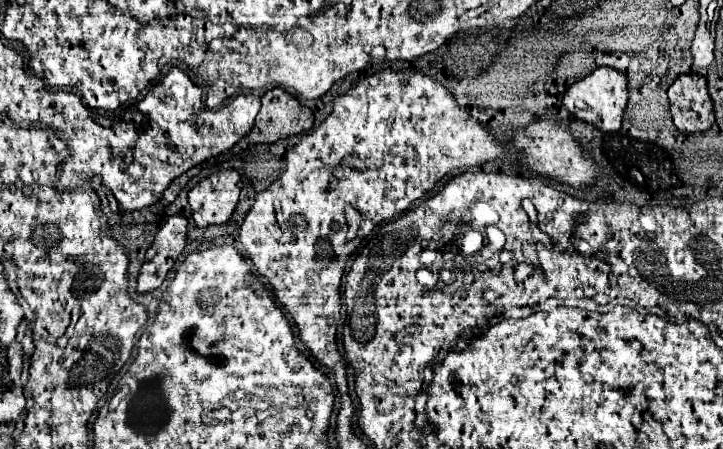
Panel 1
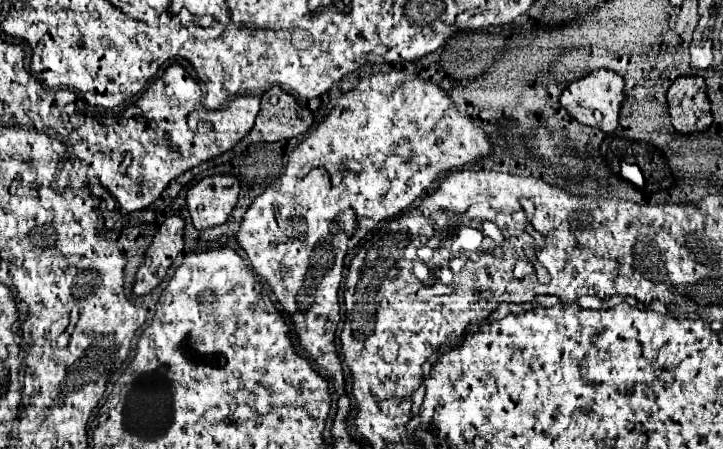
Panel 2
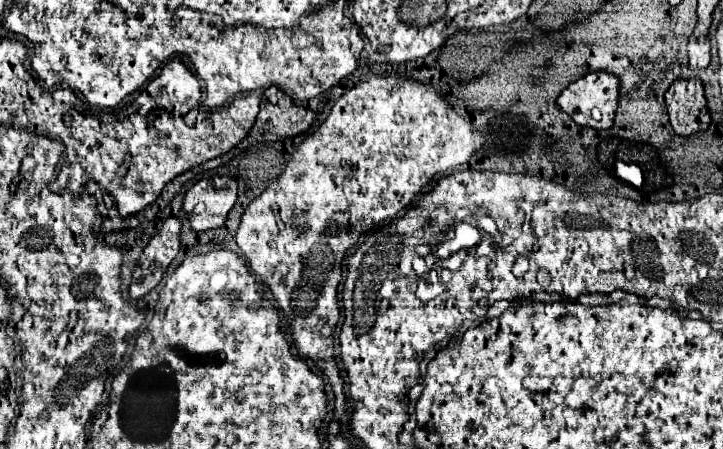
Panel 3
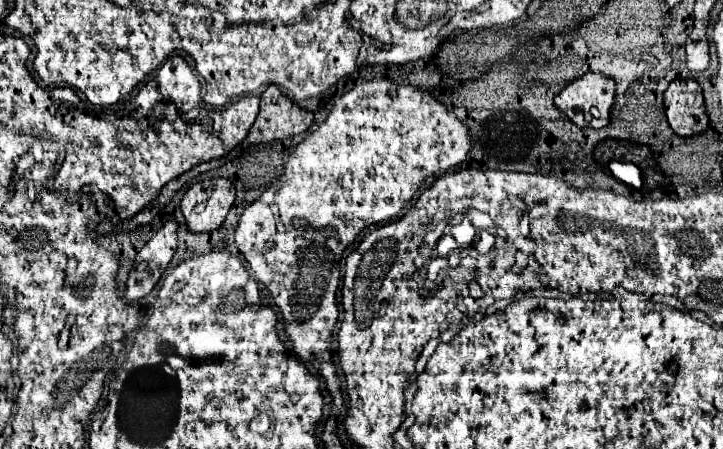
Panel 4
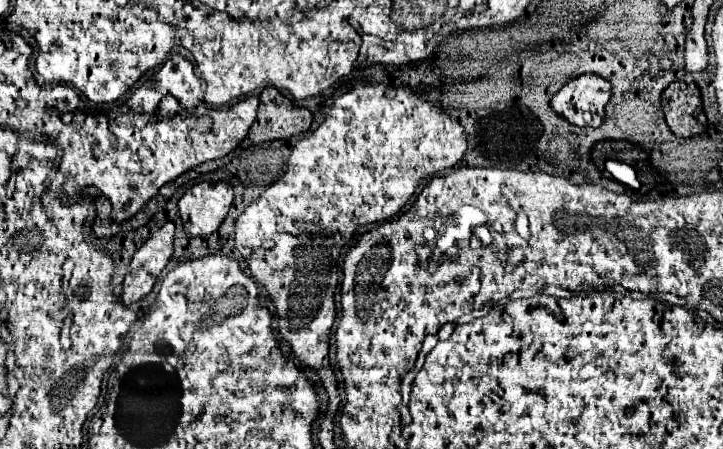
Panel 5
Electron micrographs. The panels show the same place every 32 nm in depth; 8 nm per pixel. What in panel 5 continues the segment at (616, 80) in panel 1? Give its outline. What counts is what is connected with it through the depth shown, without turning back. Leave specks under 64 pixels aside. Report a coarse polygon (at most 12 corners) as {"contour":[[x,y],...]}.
{"contour":[[598,74],[570,80],[552,108],[574,126],[598,128],[612,82]]}

